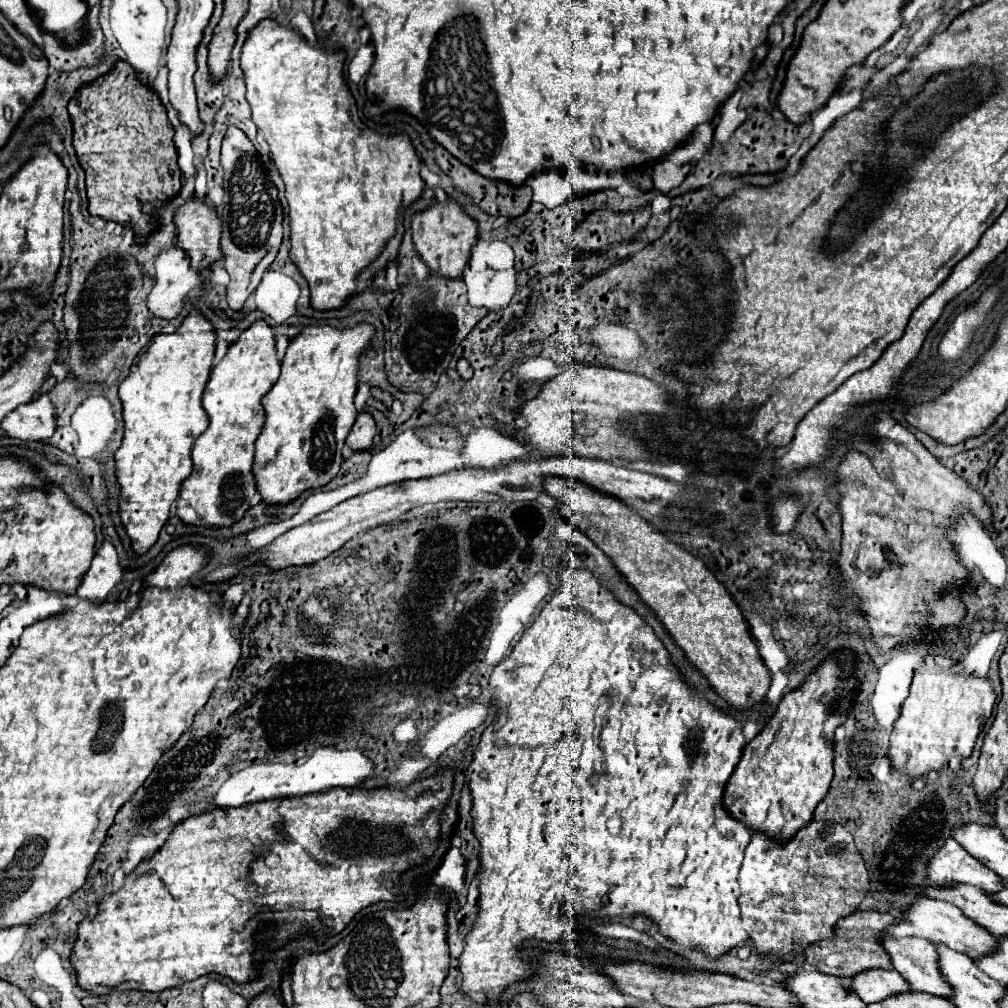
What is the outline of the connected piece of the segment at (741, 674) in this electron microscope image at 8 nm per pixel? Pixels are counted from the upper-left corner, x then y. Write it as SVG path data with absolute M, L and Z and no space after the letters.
M544 478L544 492L558 502L558 512L614 562L728 704L748 708L764 700L770 688L770 672L750 638L740 608L700 558L668 540L624 500L576 478Z

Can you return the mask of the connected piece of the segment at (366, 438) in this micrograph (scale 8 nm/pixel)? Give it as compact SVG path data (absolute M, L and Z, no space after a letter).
M360 412L346 442L352 446L352 450L368 450L372 446L376 434L376 422L370 412Z

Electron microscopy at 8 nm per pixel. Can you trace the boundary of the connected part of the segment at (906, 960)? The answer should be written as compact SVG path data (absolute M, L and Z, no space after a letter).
M886 934L880 940L880 946L884 946L892 966L912 986L912 990L950 998L950 986L946 984L938 970L936 948L928 940L924 938L896 940Z

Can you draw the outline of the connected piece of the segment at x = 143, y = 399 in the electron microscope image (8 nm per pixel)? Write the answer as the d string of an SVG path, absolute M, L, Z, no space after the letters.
M192 310L174 334L156 334L142 350L142 358L132 364L128 378L120 384L120 400L124 406L124 440L116 452L116 476L122 488L120 518L132 538L136 554L144 554L158 538L168 520L170 506L178 498L180 484L192 472L190 452L194 440L208 428L208 416L202 408L202 390L208 382L216 348L216 330L212 322L198 310Z

